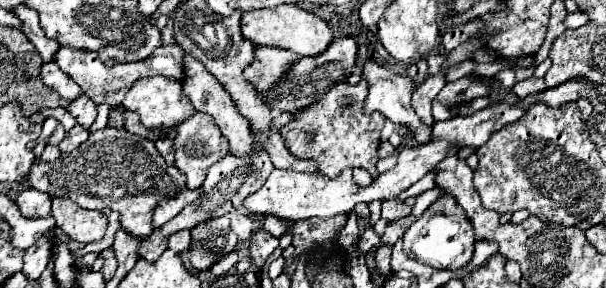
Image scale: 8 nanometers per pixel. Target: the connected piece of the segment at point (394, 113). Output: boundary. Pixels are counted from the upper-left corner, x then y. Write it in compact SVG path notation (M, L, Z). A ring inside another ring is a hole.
M366 58L360 62L362 68L362 78L366 78L368 82L368 96L364 100L364 112L372 114L372 112L380 112L386 120L408 128L408 132L416 138L418 144L428 144L432 140L432 128L424 126L424 122L416 116L414 108L412 108L412 80L408 76L402 74L394 74L388 68L376 64L374 60Z

